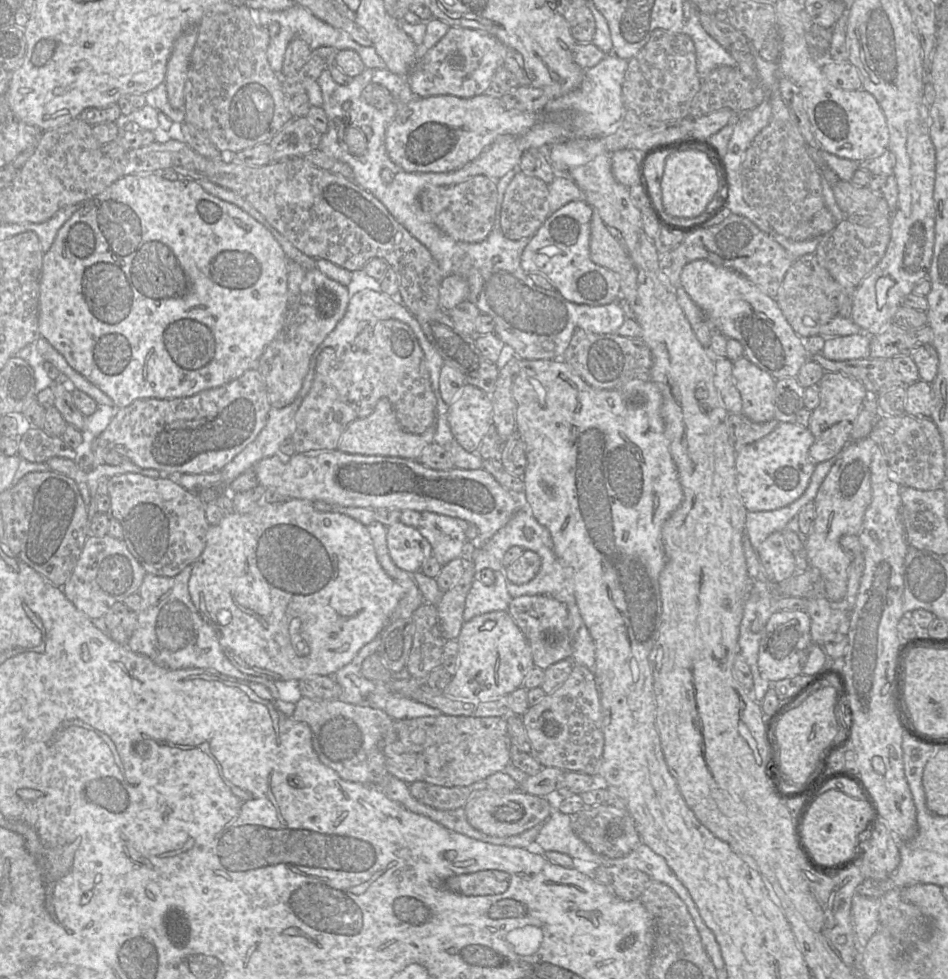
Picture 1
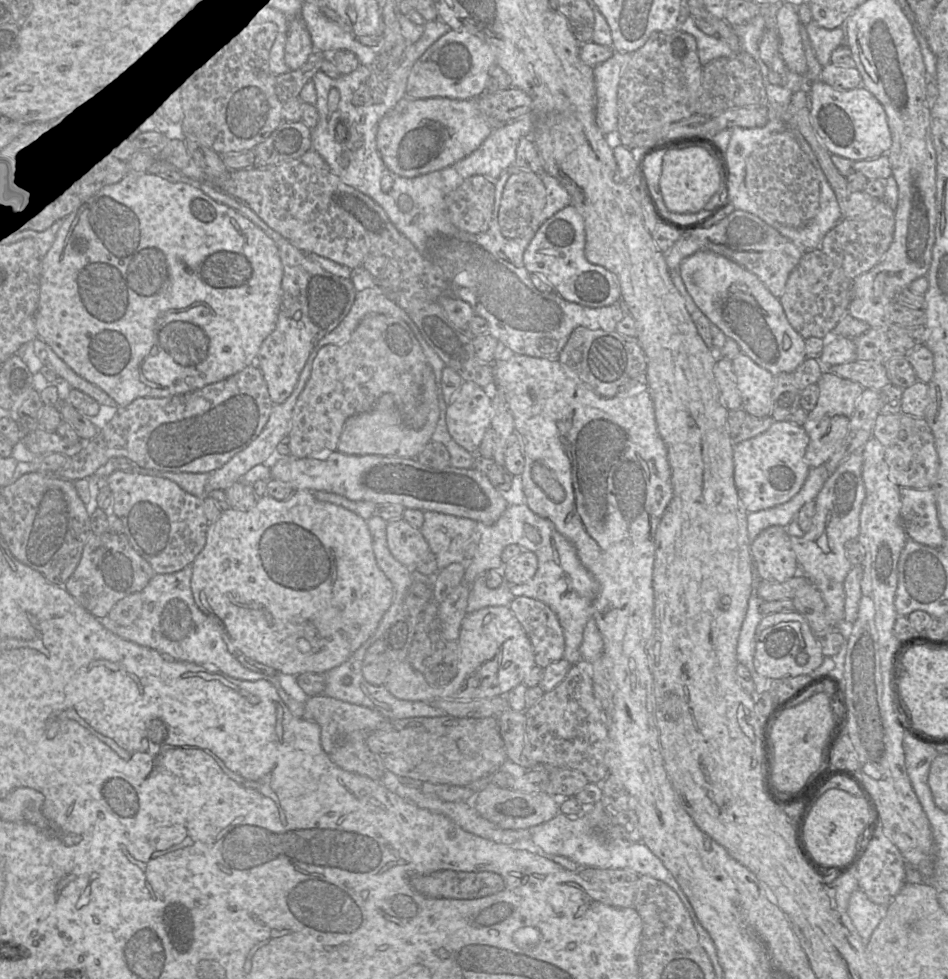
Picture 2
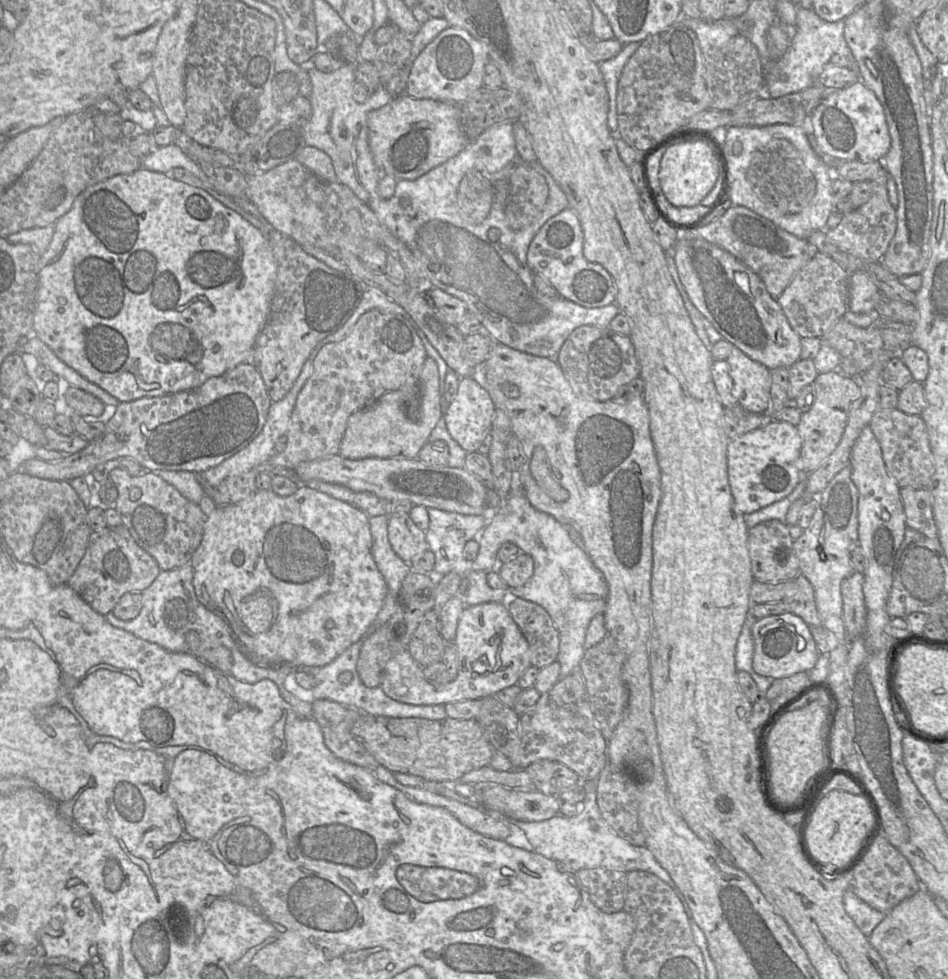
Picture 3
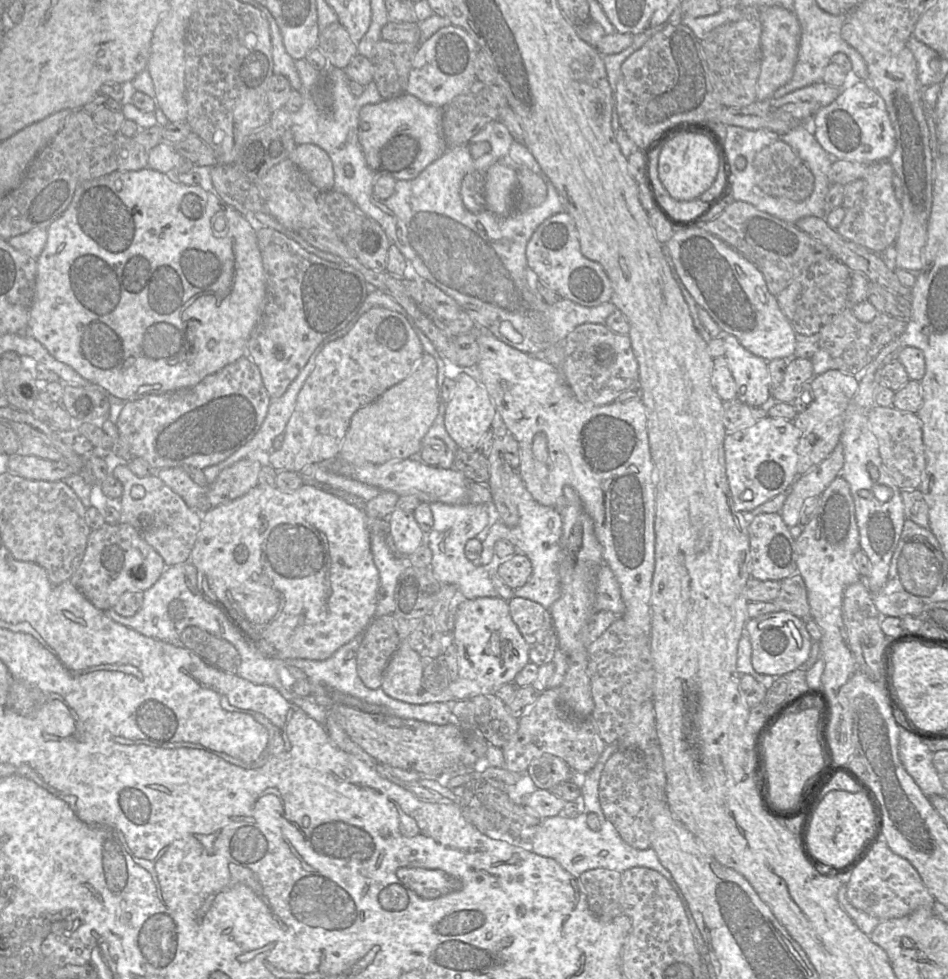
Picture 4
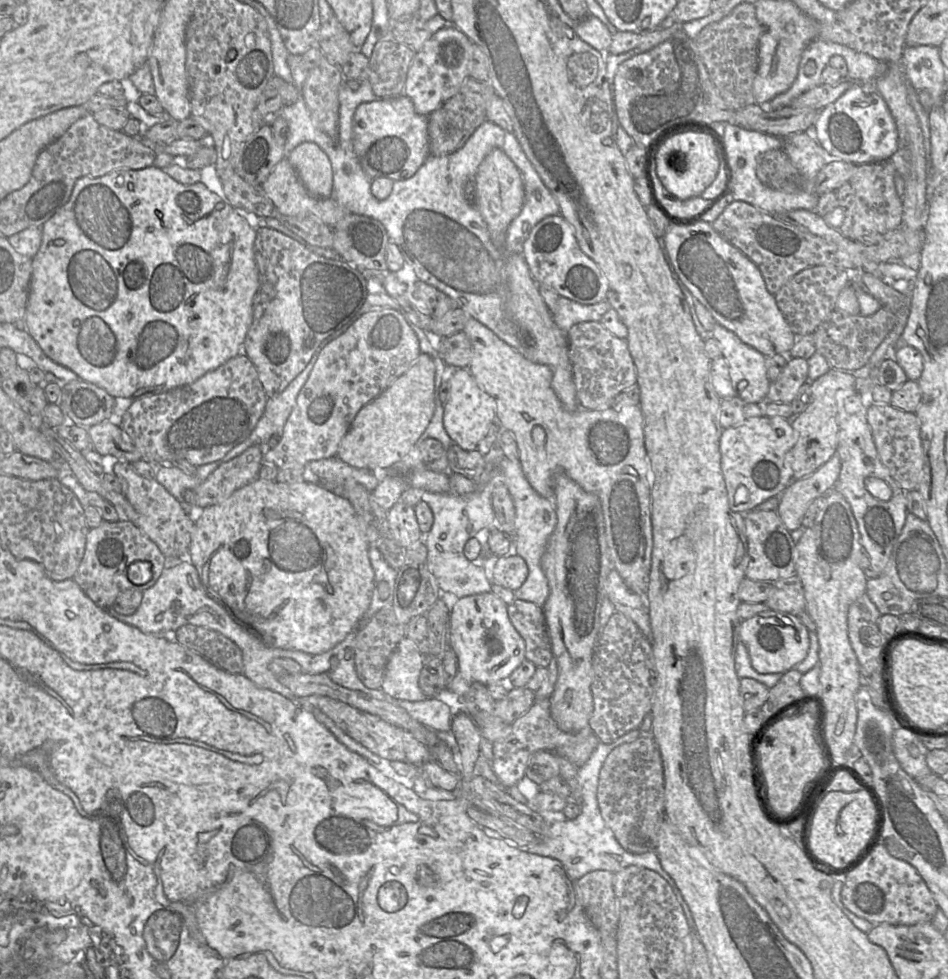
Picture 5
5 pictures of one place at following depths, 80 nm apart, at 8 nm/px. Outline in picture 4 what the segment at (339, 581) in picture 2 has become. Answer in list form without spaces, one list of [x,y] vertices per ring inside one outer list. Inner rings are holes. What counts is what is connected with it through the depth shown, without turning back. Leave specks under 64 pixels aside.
[[[302,484],[293,492],[282,492],[275,486],[256,485],[243,496],[201,513],[198,537],[190,554],[190,563],[197,571],[198,588],[203,596],[220,609],[226,609],[241,632],[267,655],[276,659],[326,660],[351,641],[373,617],[379,589],[379,572],[370,548],[367,515],[341,498],[312,485]]]

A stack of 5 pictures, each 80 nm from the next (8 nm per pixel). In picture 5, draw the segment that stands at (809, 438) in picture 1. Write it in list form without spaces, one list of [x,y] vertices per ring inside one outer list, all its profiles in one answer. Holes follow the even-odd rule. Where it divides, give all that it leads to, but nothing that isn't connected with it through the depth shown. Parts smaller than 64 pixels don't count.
[[[780,416],[753,417],[723,430],[720,437],[721,468],[729,506],[733,511],[748,513],[764,501],[782,494],[793,480],[787,454],[795,443],[796,432],[790,420]],[[740,485],[749,490],[749,500],[745,503],[735,502],[736,490]]]

